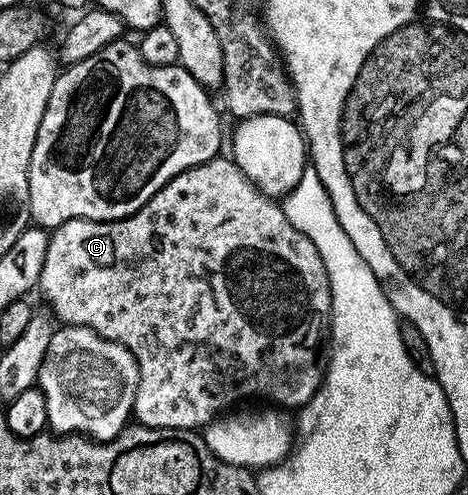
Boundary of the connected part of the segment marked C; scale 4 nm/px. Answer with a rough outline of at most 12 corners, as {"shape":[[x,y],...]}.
{"shape":[[230,157],[54,227],[37,287],[198,431],[327,374],[321,252]]}

